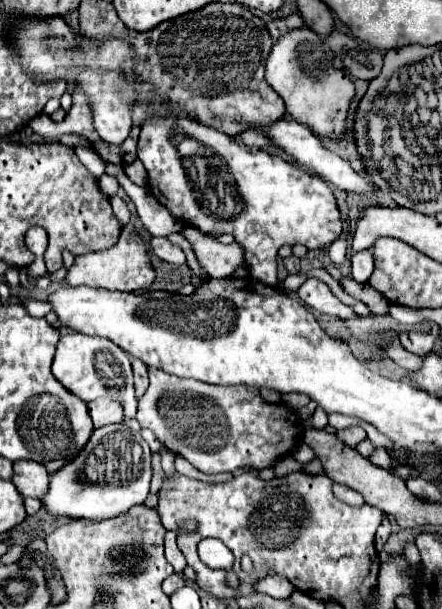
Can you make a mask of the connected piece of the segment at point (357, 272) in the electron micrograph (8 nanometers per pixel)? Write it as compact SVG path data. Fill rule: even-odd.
M364 249L358 253L352 253L352 277L358 283L366 283L370 279L370 273L374 271L374 255L372 249Z

